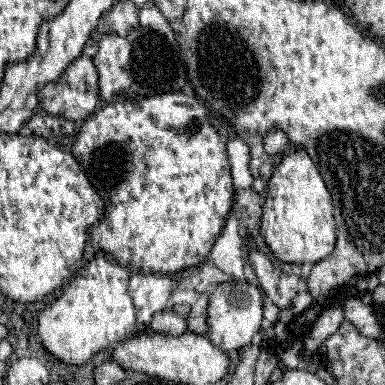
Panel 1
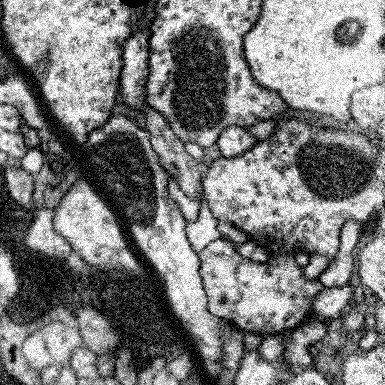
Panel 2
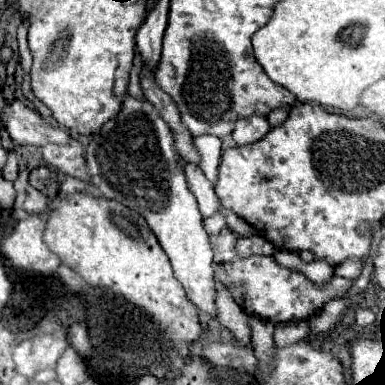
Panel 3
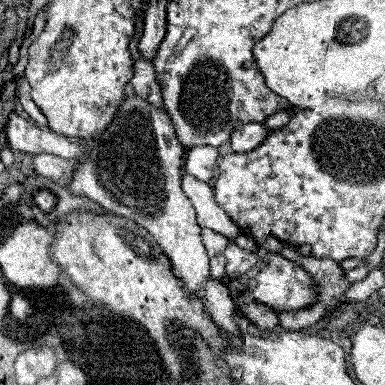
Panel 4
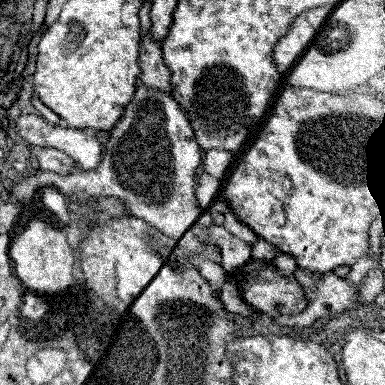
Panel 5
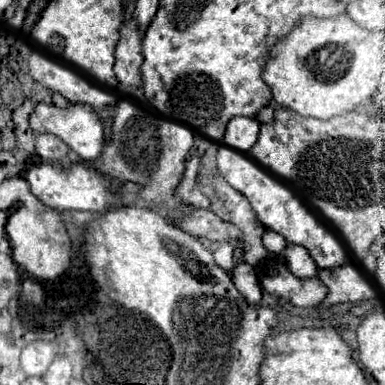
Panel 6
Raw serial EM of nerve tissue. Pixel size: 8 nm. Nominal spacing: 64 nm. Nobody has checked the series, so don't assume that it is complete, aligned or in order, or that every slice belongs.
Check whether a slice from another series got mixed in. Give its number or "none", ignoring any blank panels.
1

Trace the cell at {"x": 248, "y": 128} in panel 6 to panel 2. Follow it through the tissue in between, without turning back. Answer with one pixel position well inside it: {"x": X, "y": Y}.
{"x": 234, "y": 142}

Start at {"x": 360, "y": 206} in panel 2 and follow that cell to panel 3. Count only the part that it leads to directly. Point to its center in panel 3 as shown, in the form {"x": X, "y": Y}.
{"x": 309, "y": 184}

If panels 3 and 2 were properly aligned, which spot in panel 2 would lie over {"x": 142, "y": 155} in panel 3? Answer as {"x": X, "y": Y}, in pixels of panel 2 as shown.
{"x": 128, "y": 164}

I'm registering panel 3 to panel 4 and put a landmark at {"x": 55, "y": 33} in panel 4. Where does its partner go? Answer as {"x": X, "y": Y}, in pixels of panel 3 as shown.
{"x": 57, "y": 24}

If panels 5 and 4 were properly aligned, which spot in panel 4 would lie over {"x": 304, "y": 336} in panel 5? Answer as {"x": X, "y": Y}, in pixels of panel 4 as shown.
{"x": 312, "y": 332}

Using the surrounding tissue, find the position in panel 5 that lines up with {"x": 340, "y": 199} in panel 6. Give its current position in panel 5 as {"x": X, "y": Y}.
{"x": 345, "y": 173}

